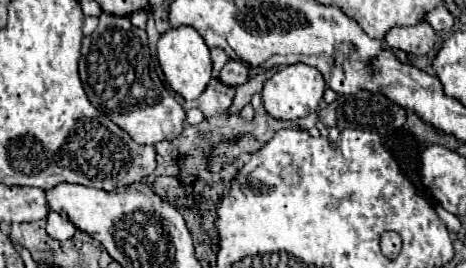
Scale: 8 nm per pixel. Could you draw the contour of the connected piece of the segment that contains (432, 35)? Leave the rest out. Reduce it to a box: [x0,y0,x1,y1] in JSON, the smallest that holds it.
[385,21,439,57]

